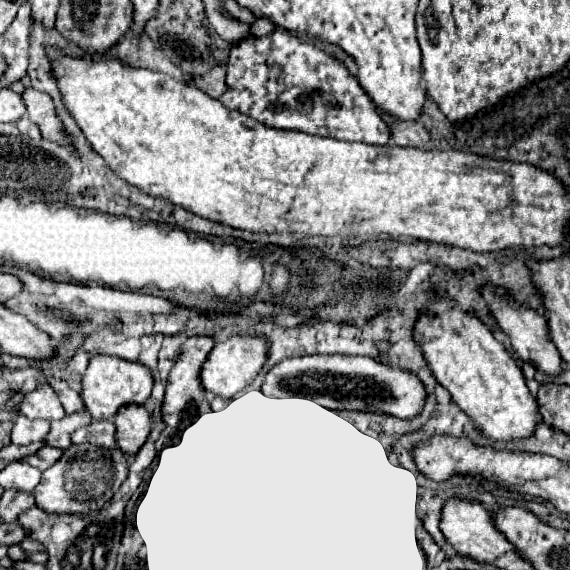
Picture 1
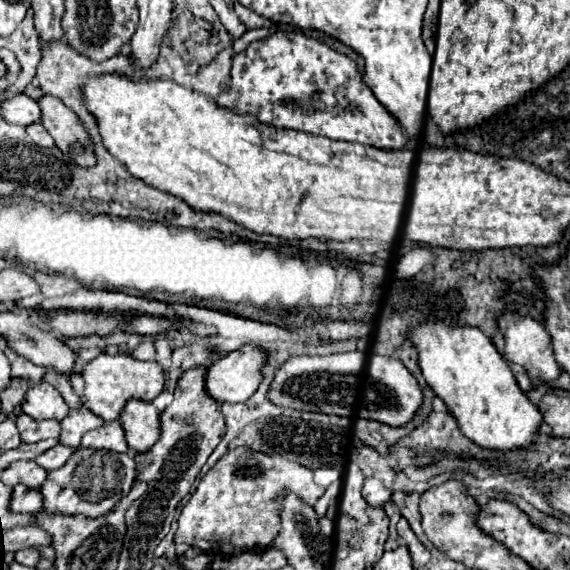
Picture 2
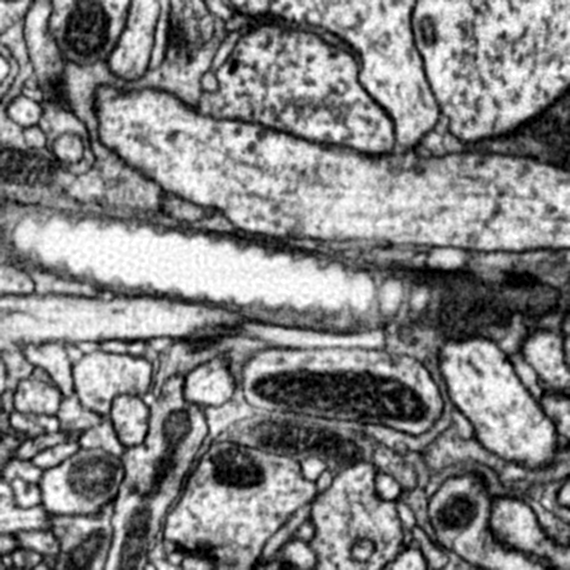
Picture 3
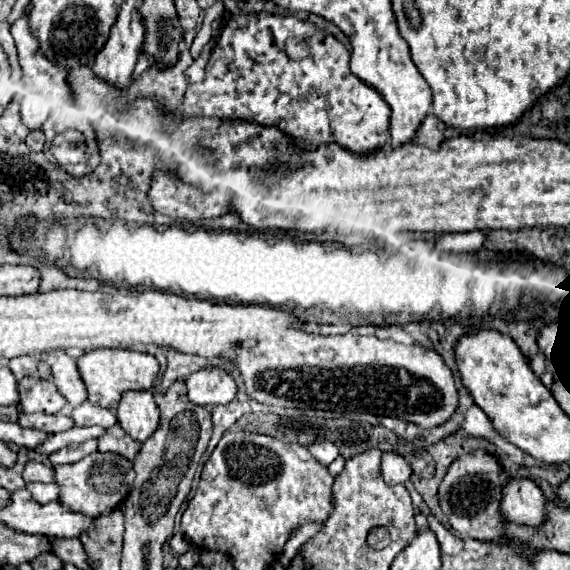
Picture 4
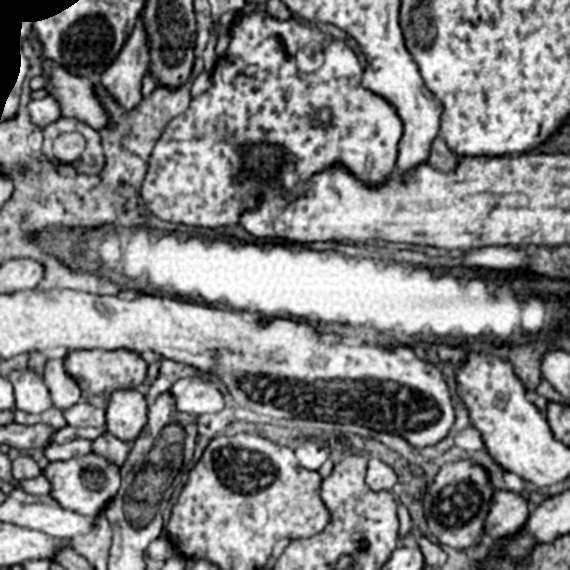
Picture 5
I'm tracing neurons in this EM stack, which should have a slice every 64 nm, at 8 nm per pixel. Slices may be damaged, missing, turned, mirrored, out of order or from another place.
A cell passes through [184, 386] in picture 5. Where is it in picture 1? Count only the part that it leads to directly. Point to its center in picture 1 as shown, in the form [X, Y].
[232, 365]

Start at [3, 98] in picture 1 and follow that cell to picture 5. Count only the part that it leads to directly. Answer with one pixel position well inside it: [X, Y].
[46, 111]

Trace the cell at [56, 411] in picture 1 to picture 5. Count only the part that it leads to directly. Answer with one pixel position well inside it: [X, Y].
[32, 395]

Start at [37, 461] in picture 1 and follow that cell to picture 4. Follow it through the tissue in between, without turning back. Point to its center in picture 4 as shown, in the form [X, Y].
[72, 455]

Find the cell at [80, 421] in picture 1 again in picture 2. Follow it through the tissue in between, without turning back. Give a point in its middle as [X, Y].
[80, 421]

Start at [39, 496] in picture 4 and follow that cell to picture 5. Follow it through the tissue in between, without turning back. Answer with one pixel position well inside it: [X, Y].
[39, 486]

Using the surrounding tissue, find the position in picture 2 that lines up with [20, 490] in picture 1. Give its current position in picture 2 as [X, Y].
[25, 491]

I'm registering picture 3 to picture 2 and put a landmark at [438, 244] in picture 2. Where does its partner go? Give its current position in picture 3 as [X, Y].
[457, 247]

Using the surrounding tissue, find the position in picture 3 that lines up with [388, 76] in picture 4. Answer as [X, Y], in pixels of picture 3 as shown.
[399, 91]

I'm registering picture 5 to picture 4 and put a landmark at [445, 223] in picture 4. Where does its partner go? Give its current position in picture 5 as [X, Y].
[450, 240]

